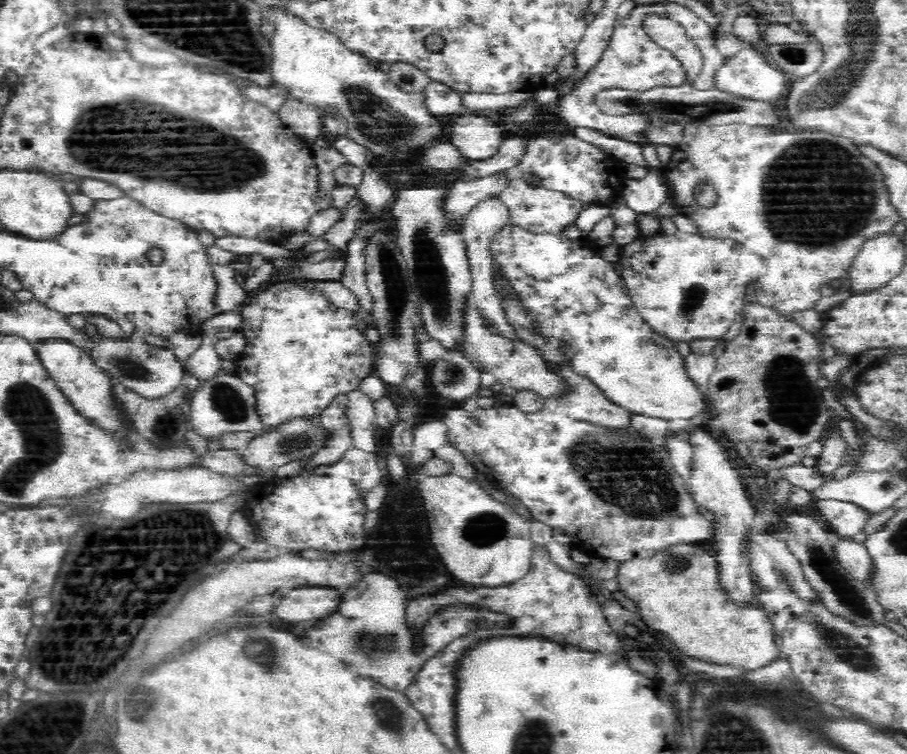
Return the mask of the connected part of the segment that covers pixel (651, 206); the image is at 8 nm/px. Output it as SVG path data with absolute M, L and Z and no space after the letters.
M654 168L648 171L642 180L626 178L620 188L619 201L639 216L656 212L668 198L666 186L660 179L662 170Z

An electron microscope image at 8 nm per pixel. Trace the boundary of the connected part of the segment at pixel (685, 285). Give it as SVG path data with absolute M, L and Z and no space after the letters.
M676 231L674 234L661 233L655 236L640 234L623 247L615 268L620 269L627 293L642 318L656 332L672 341L689 343L699 338L723 337L732 328L736 314L746 304L746 290L766 278L768 262L734 239Z

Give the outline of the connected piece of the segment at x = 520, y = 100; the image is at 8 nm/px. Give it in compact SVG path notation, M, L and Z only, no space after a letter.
M510 92L508 94L462 94L465 111L483 113L501 112L510 108L520 108L531 102L533 95L525 92Z

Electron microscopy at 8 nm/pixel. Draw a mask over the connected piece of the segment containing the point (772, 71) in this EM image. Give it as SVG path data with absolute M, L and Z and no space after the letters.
M744 46L718 70L718 89L760 100L776 100L789 94L788 78L764 59L761 50Z

